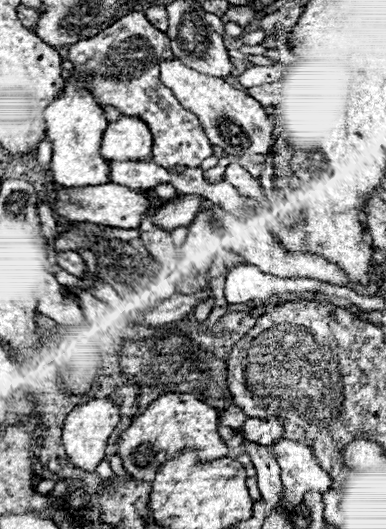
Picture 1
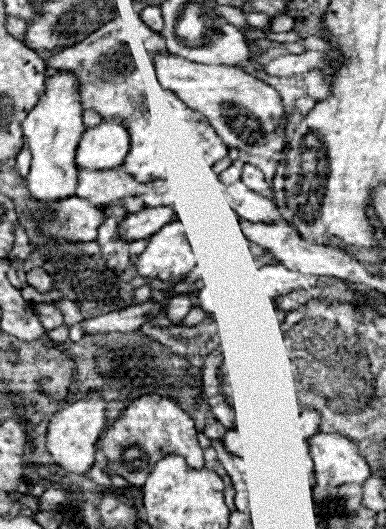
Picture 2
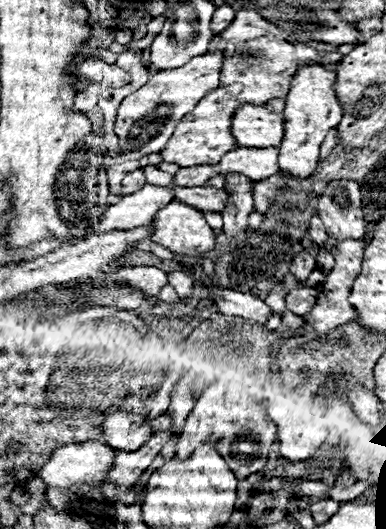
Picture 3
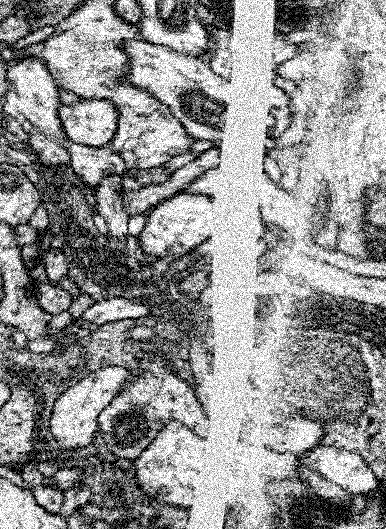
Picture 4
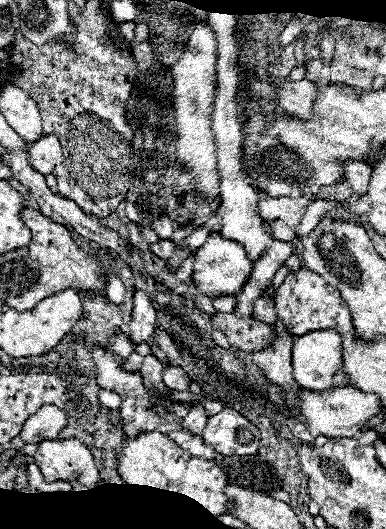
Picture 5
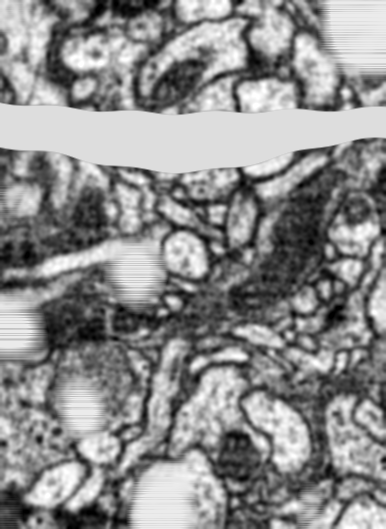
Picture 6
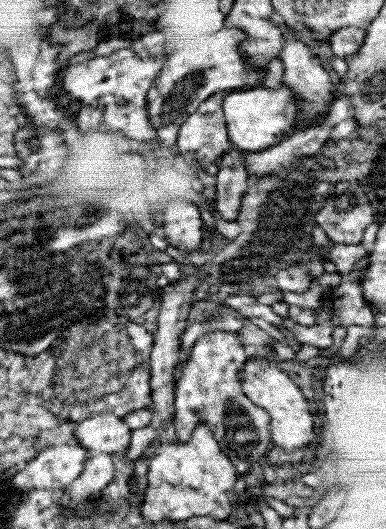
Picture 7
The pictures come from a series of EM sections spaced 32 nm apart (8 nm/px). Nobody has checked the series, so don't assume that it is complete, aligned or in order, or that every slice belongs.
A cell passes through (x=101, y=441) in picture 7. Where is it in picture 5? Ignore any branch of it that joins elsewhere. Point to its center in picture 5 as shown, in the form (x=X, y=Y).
(x=47, y=152)

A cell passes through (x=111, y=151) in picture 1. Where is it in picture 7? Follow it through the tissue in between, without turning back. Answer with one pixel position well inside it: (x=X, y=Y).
(x=253, y=121)

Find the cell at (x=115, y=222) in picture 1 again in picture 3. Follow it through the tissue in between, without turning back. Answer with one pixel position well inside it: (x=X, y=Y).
(x=265, y=193)

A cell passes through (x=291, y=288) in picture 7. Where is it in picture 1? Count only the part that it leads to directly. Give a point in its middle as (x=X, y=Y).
(x=70, y=262)

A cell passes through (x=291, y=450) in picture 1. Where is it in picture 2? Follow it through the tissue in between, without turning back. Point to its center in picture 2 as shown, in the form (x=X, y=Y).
(x=334, y=460)

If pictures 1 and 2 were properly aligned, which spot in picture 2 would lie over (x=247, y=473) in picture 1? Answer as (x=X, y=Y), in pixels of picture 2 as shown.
(x=225, y=487)

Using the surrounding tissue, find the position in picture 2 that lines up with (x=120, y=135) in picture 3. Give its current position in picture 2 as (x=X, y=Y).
(x=270, y=127)

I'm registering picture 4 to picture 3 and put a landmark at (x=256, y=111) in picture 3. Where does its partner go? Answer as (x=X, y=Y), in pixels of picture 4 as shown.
(x=90, y=110)

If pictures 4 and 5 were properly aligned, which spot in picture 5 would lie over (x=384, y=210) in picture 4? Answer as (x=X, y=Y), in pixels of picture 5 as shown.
(x=291, y=91)

